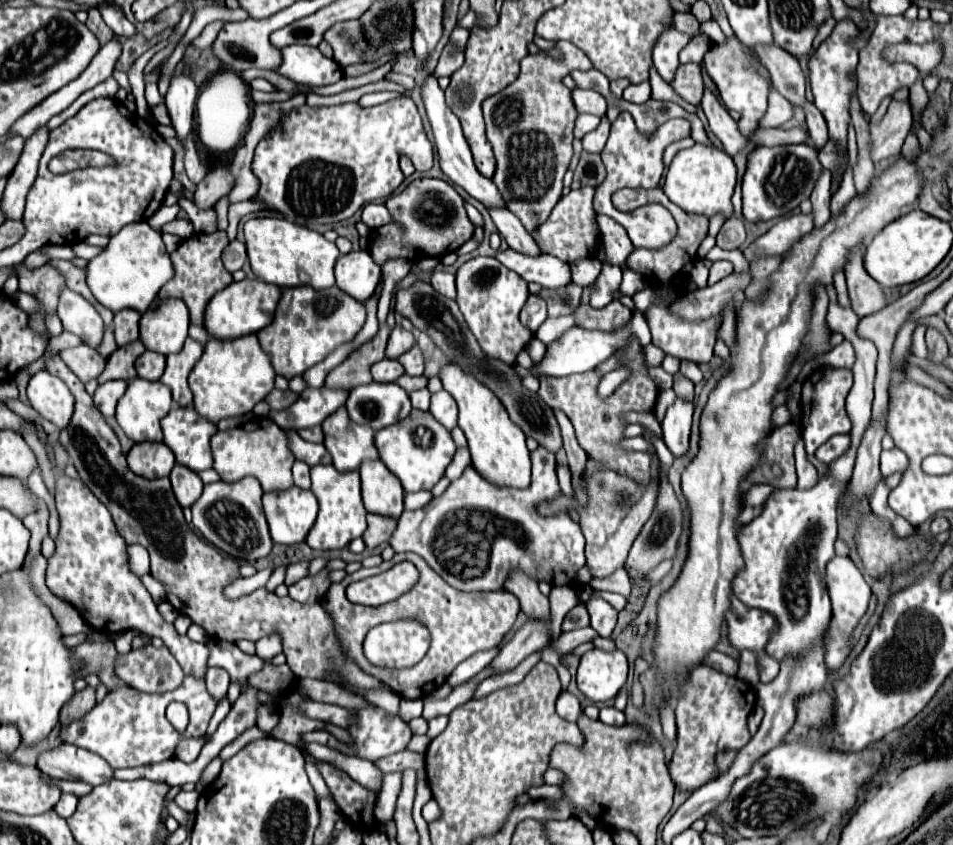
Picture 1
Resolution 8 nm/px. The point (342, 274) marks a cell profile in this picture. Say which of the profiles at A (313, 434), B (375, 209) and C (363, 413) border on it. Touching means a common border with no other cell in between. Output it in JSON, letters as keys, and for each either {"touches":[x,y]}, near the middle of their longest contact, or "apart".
{"A":"apart","B":"apart","C":"apart"}

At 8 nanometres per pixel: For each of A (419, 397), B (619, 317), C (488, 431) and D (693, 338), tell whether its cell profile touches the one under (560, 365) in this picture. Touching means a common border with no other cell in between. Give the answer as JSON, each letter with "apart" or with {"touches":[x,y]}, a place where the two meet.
{"A":"apart","B":{"touches":[605,330]},"C":"apart","D":{"touches":[648,327]}}

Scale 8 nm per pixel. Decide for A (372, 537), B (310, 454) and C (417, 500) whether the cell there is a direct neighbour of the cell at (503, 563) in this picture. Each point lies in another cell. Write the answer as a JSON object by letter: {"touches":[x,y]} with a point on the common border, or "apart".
{"A":{"touches":[392,531]},"B":"apart","C":{"touches":[425,504]}}

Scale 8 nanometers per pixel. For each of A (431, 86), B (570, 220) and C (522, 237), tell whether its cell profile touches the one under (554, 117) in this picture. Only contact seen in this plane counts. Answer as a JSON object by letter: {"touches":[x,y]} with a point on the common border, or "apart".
{"A":{"touches":[499,192]},"B":{"touches":[547,216]},"C":{"touches":[519,219]}}

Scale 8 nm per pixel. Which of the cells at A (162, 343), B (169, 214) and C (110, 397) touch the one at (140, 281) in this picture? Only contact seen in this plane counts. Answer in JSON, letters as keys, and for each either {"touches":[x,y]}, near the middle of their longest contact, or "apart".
{"A":{"touches":[149,307]},"B":{"touches":[152,227]},"C":"apart"}

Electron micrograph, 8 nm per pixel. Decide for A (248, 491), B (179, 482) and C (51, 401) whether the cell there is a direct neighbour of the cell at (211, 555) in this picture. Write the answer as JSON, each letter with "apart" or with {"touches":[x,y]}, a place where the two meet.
{"A":{"touches":[212,544]},"B":{"touches":[173,492]},"C":{"touches":[68,390]}}

